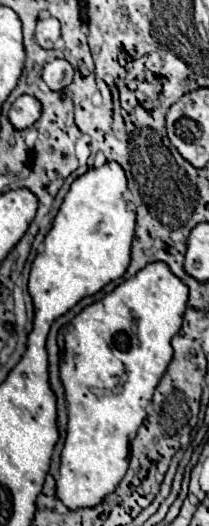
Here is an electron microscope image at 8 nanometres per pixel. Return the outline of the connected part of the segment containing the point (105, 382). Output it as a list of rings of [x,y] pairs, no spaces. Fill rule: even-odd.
[[[153,262],[147,264],[143,270],[139,270],[131,280],[121,282],[111,294],[107,294],[103,300],[87,306],[83,312],[79,312],[67,326],[67,334],[65,334],[65,350],[63,350],[63,358],[59,362],[59,378],[63,382],[65,388],[65,400],[67,400],[67,438],[65,438],[65,446],[61,452],[61,468],[59,468],[59,480],[55,484],[55,492],[57,498],[69,508],[69,510],[79,510],[79,508],[93,508],[97,504],[103,502],[105,496],[109,496],[121,482],[121,478],[125,476],[127,468],[129,468],[129,442],[135,438],[141,422],[147,416],[147,406],[151,404],[153,398],[153,390],[159,384],[167,364],[171,362],[173,356],[173,348],[171,348],[171,338],[179,332],[181,328],[181,320],[183,320],[183,312],[185,312],[185,302],[187,302],[187,286],[169,272],[167,264],[163,262]]]

